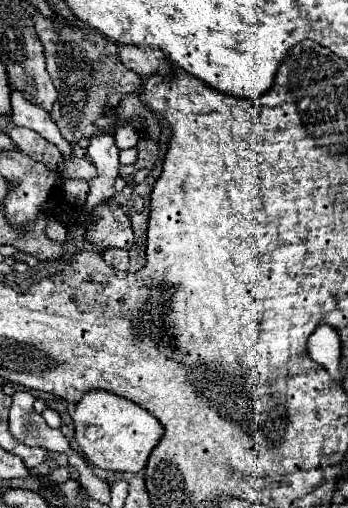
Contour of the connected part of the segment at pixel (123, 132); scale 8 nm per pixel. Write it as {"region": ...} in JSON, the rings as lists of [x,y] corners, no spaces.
{"region":[[[123,126],[123,128],[119,128],[119,130],[115,132],[115,144],[117,144],[119,150],[125,150],[125,148],[129,148],[131,144],[135,144],[137,138],[139,138],[139,134],[137,134],[131,126]]]}

